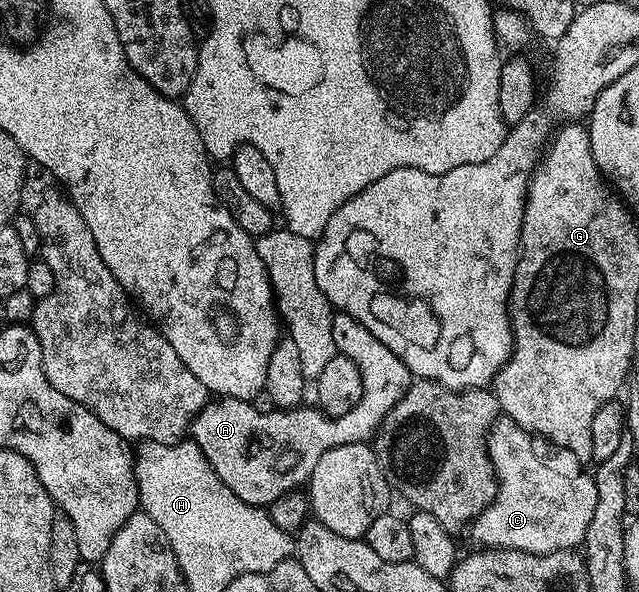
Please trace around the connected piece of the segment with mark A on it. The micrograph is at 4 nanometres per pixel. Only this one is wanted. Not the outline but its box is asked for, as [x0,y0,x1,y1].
[192,313,411,508]

